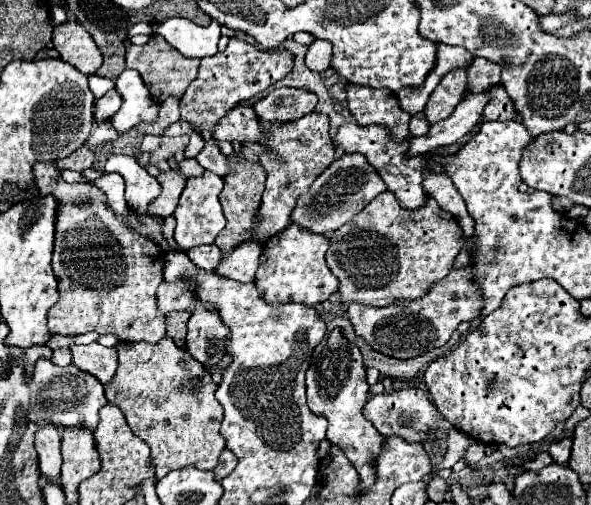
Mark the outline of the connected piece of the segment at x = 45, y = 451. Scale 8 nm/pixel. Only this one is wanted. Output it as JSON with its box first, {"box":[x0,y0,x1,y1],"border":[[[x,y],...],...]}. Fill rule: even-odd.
{"box":[35,424,61,480],"border":[[[47,424],[35,432],[35,450],[39,454],[39,470],[49,480],[59,480],[61,472],[61,438],[55,426]]]}

